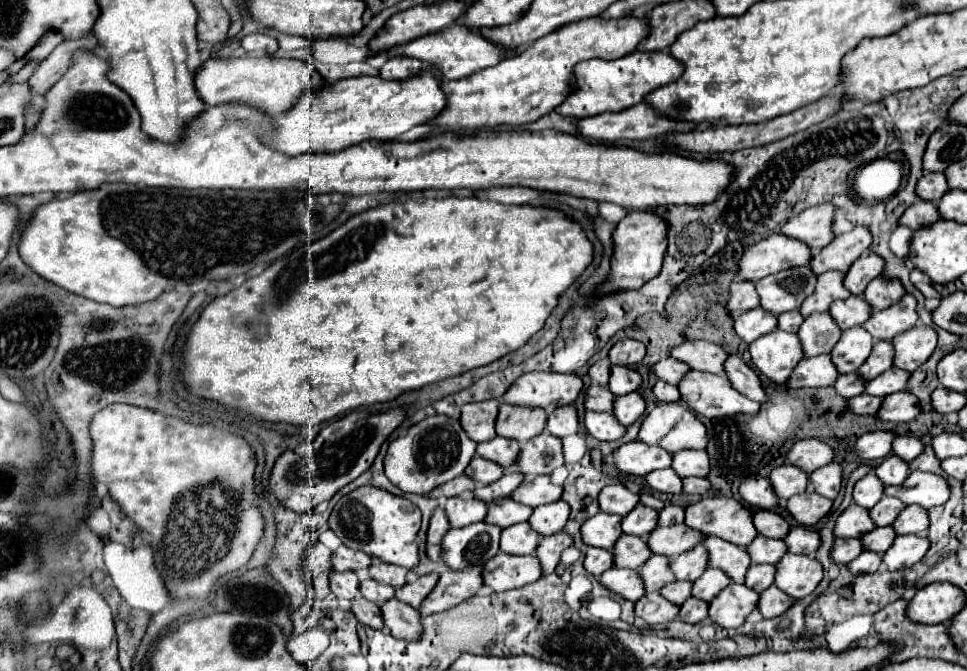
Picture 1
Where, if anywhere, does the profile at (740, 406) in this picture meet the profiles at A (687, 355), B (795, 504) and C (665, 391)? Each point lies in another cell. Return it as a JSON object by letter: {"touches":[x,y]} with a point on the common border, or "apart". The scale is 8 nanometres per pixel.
{"A":{"touches":[707,371]},"B":"apart","C":{"touches":[678,392]}}

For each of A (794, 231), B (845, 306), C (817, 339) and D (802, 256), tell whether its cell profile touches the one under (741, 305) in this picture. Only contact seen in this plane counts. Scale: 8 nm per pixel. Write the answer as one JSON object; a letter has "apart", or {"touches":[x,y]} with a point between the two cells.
{"A":"apart","B":"apart","C":"apart","D":{"touches":[745,280]}}

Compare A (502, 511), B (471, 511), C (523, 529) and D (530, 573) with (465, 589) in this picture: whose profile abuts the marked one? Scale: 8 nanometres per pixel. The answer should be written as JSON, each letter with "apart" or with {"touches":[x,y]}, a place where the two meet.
{"A":"apart","B":"apart","C":"apart","D":{"touches":[481,577]}}

